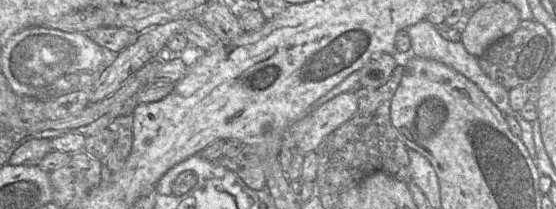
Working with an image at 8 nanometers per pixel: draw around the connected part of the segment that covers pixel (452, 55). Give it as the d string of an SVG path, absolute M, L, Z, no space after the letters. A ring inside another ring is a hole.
M424 19L409 28L406 29L410 41L411 41L411 54L420 57L423 59L430 59L437 62L440 62L455 71L462 74L468 80L476 84L485 95L495 104L495 106L502 112L504 117L512 116L516 119L520 128L522 130L520 140L525 145L528 150L531 159L536 164L536 152L534 148L533 134L532 134L532 125L531 122L526 121L520 115L520 112L516 112L512 109L509 103L509 90L501 86L500 84L492 81L480 68L478 63L478 58L469 54L461 41L459 42L451 42L441 37L438 33L437 26L431 24L427 19Z

